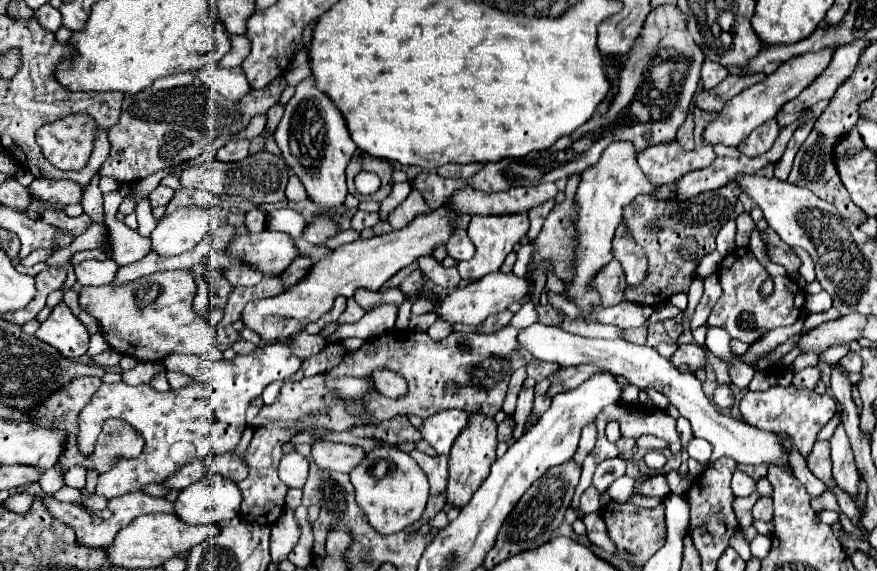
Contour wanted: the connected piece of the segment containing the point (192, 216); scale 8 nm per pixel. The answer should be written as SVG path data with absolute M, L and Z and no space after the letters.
M177 208L159 220L151 232L151 252L165 258L183 254L217 228L219 218L213 212L205 212L205 208Z

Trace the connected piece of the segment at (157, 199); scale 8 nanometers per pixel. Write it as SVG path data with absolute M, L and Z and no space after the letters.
M159 184L151 194L149 194L149 202L151 202L151 208L157 208L157 206L167 206L167 202L173 198L173 190Z

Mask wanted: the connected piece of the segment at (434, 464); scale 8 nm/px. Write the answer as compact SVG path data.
M417 448L411 450L410 455L415 458L415 462L423 468L429 486L431 486L431 494L429 500L445 500L445 488L447 488L447 456L427 456L423 452L419 452Z

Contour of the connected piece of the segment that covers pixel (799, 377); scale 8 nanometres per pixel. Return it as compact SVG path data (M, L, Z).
M813 366L813 368L803 368L803 370L795 372L793 384L795 384L797 388L809 388L809 390L813 390L815 384L819 382L819 378L821 378L821 372L819 372L817 366Z

